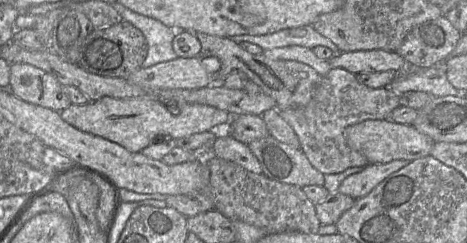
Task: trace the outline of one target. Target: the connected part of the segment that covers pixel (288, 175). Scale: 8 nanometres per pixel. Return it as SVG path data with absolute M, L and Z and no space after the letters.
M271 135L246 145L259 161L266 177L300 188L324 186L324 174L311 165L301 149L284 144Z

